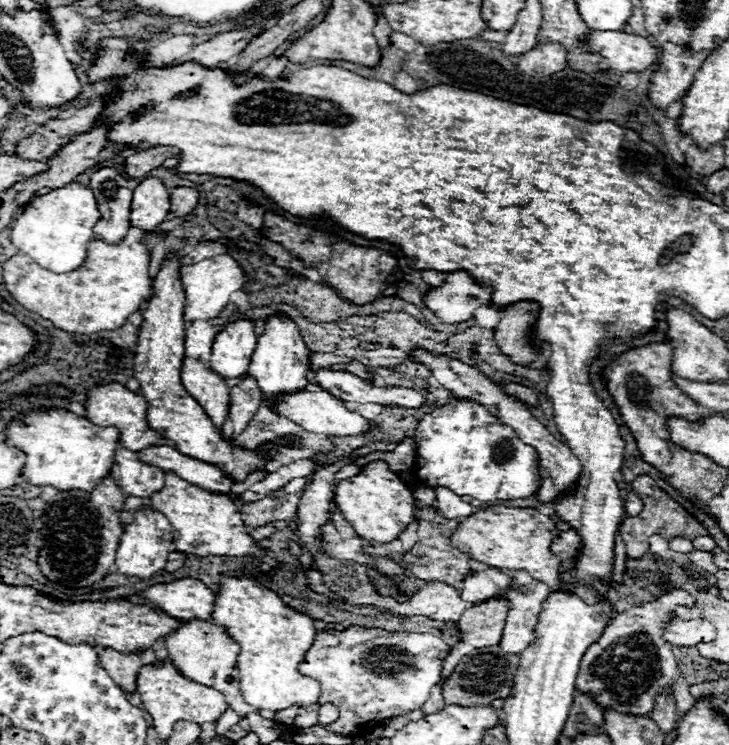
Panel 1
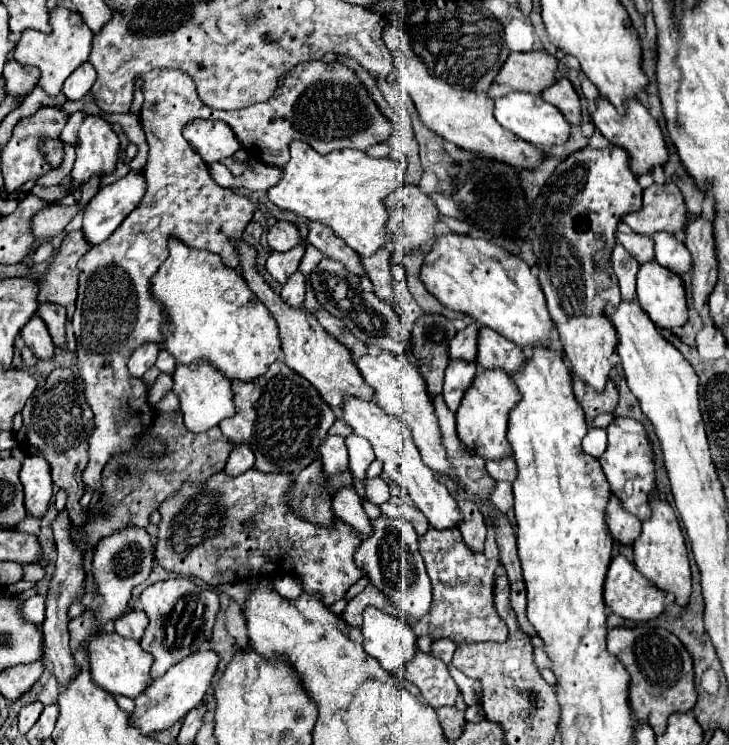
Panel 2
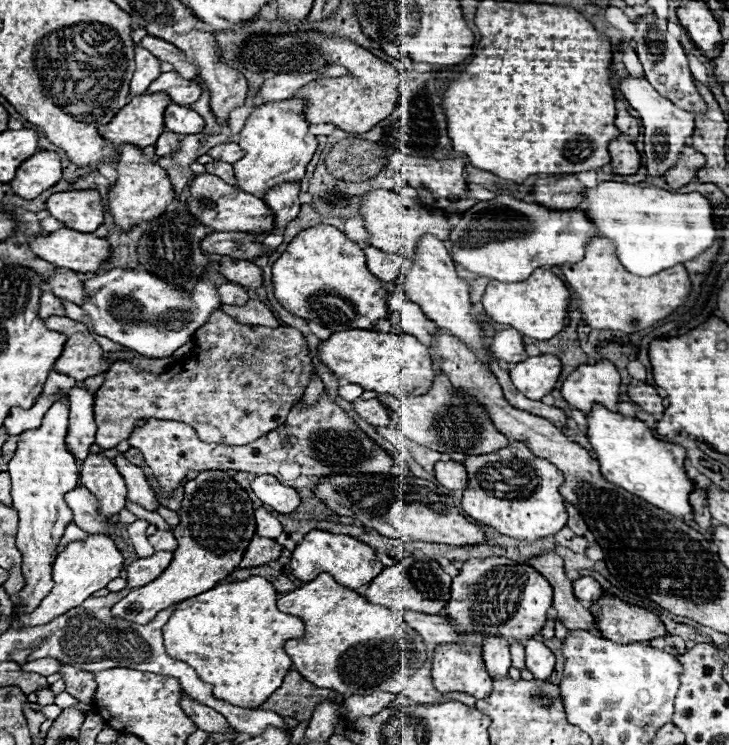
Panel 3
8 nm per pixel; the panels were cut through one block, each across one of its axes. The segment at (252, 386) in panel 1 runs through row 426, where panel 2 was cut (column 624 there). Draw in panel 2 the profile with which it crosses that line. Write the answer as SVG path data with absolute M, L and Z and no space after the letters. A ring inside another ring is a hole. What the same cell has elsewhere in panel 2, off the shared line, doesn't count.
M618 232L616 238L638 260L638 264L646 264L646 262L654 260L654 244L652 244L650 236L642 236L642 234L636 234L636 232L630 232L630 234Z

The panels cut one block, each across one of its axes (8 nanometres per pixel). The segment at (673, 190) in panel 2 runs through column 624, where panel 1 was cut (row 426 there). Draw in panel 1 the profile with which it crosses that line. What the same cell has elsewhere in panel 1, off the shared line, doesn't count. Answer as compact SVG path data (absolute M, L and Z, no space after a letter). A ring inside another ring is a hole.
M184 358L182 364L182 384L196 398L196 402L210 416L214 426L222 430L222 424L228 416L230 404L230 388L216 372L204 366L202 360Z

